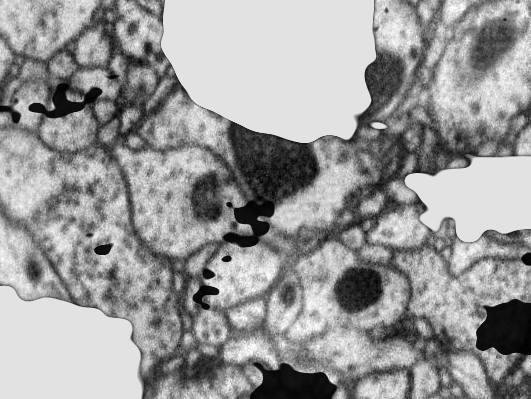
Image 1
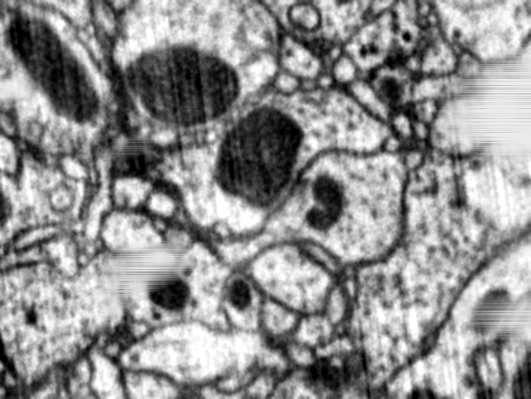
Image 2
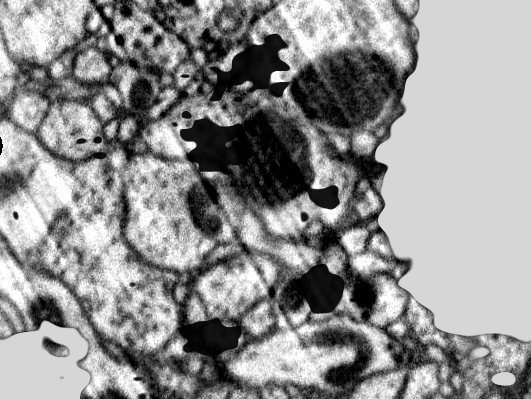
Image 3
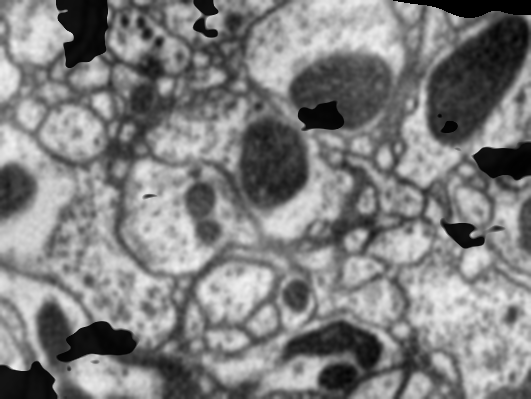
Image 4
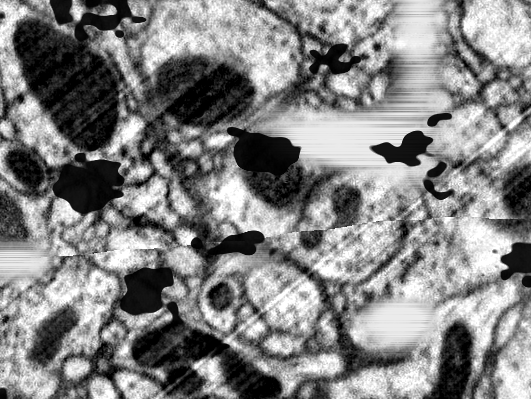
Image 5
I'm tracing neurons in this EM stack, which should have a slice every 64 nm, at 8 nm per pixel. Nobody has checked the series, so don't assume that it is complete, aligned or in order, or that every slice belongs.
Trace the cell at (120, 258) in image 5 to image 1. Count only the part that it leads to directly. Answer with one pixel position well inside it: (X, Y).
(400, 228)

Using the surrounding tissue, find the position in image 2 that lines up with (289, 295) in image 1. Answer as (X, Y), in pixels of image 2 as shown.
(241, 295)

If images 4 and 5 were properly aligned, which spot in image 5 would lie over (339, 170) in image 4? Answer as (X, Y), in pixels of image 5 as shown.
(204, 169)

